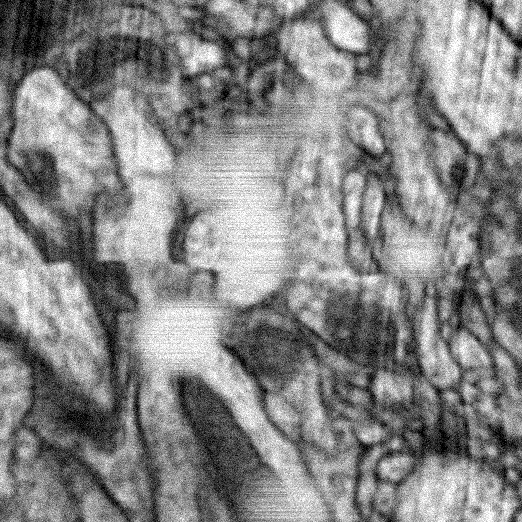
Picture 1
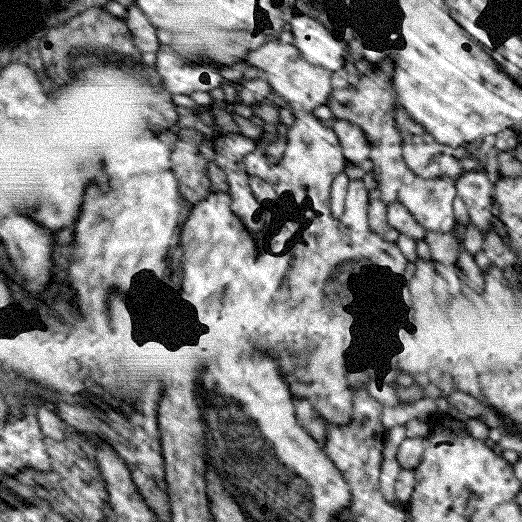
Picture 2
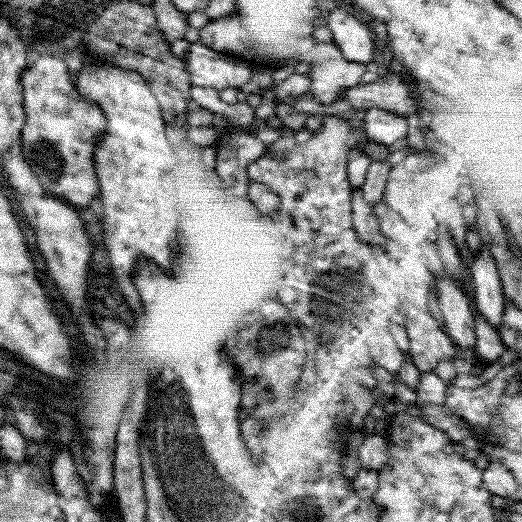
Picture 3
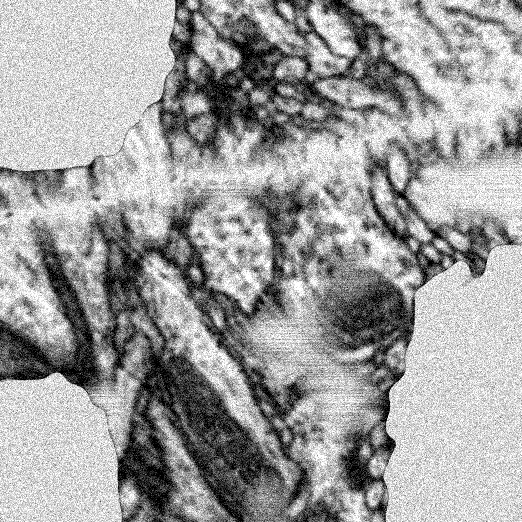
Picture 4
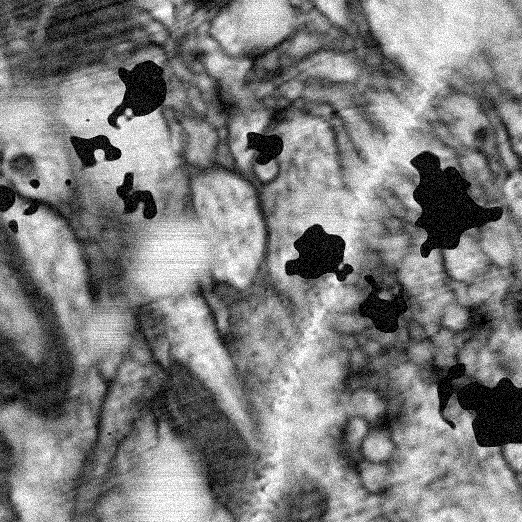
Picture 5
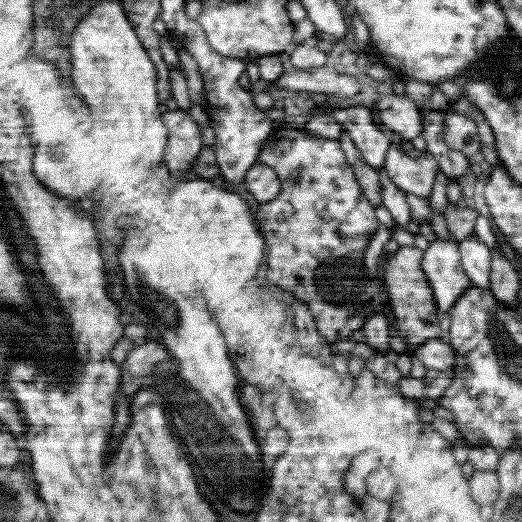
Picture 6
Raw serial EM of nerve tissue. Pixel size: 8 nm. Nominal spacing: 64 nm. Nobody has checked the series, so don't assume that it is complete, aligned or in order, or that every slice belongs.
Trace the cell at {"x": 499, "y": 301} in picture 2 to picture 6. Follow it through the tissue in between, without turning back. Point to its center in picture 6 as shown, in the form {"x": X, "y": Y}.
{"x": 476, "y": 257}

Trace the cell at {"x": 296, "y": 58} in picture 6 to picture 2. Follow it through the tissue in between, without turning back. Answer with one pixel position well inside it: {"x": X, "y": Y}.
{"x": 254, "y": 92}

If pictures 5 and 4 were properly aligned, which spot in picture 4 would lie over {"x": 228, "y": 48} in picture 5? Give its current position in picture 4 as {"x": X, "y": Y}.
{"x": 219, "y": 31}

